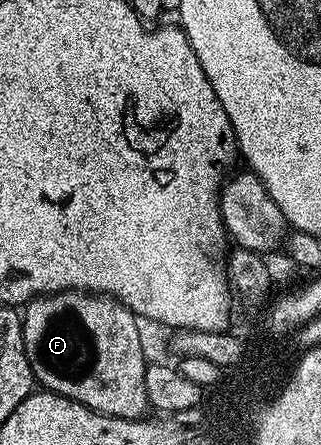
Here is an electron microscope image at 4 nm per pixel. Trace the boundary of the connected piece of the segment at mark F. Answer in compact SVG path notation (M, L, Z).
M62 290L59 294L42 294L25 303L22 315L22 335L28 364L35 379L51 394L84 404L89 410L113 418L144 418L151 409L148 388L144 388L144 372L148 365L142 347L139 319L122 302L104 294L88 294L80 290Z

